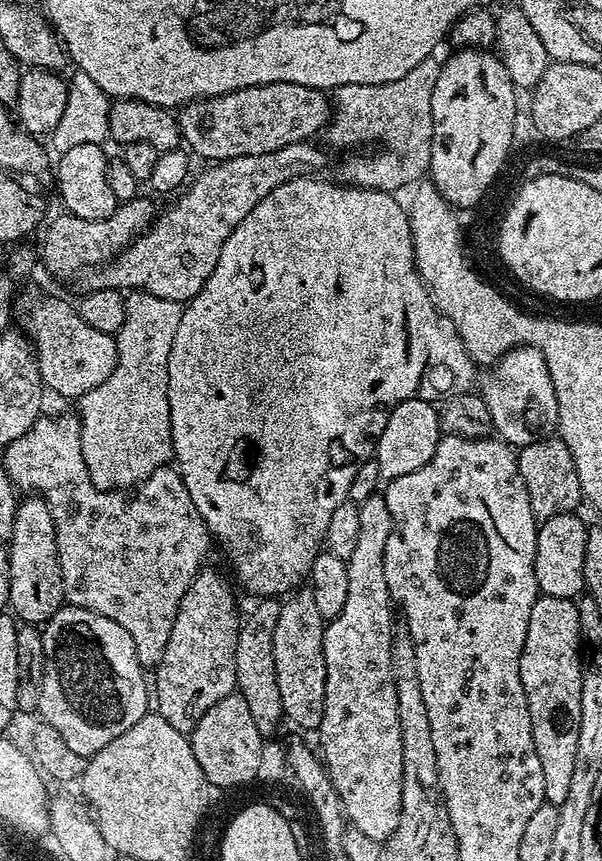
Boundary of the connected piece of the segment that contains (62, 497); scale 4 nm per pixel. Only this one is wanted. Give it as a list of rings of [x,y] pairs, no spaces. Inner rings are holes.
[[[75,411],[64,412],[61,416],[41,414],[34,426],[30,426],[22,438],[15,440],[2,453],[2,467],[17,489],[38,493],[52,512],[65,601],[73,608],[85,608],[118,622],[118,626],[122,626],[122,630],[134,638],[134,650],[141,665],[159,664],[160,655],[166,650],[170,630],[176,621],[182,594],[186,594],[190,582],[201,571],[203,564],[200,563],[204,563],[209,555],[210,533],[206,525],[200,528],[200,552],[180,552],[180,540],[176,540],[176,528],[180,528],[180,524],[176,524],[176,512],[168,512],[168,516],[164,516],[164,508],[160,508],[160,496],[156,496],[156,508],[144,508],[144,512],[140,512],[140,508],[136,508],[136,504],[140,504],[140,496],[134,490],[103,492],[101,488],[96,488],[82,458],[80,417]],[[76,496],[80,496],[84,504],[92,504],[88,496],[96,496],[96,500],[100,500],[100,508],[104,508],[104,504],[120,504],[124,512],[120,512],[116,520],[108,520],[108,528],[104,528],[104,524],[100,524],[100,528],[92,528],[92,524],[84,524],[84,520],[72,520],[72,524],[64,524],[60,516],[76,516],[76,512],[72,512],[72,500],[76,500]]]

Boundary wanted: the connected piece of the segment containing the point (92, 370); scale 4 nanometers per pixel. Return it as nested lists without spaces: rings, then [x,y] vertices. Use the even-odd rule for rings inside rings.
[[[30,286],[17,293],[12,312],[33,346],[40,380],[49,393],[57,392],[60,396],[79,398],[102,386],[102,382],[110,378],[116,365],[113,333],[86,326],[73,305],[71,308],[64,300],[52,300],[50,295],[44,294],[38,287]]]

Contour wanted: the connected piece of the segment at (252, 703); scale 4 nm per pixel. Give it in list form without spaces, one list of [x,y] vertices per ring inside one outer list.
[[[264,598],[249,616],[243,617],[236,643],[236,692],[246,702],[258,734],[271,738],[285,723],[282,694],[278,694],[278,674],[274,666],[274,629],[278,627],[281,601]]]

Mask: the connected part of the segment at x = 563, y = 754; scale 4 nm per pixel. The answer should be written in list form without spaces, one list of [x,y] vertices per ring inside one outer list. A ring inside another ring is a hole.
[[[537,595],[534,610],[530,610],[530,626],[526,626],[520,677],[530,710],[534,750],[538,750],[538,762],[542,762],[544,798],[547,803],[557,806],[566,801],[570,778],[573,777],[574,758],[577,757],[579,723],[582,719],[581,651],[577,601]]]

